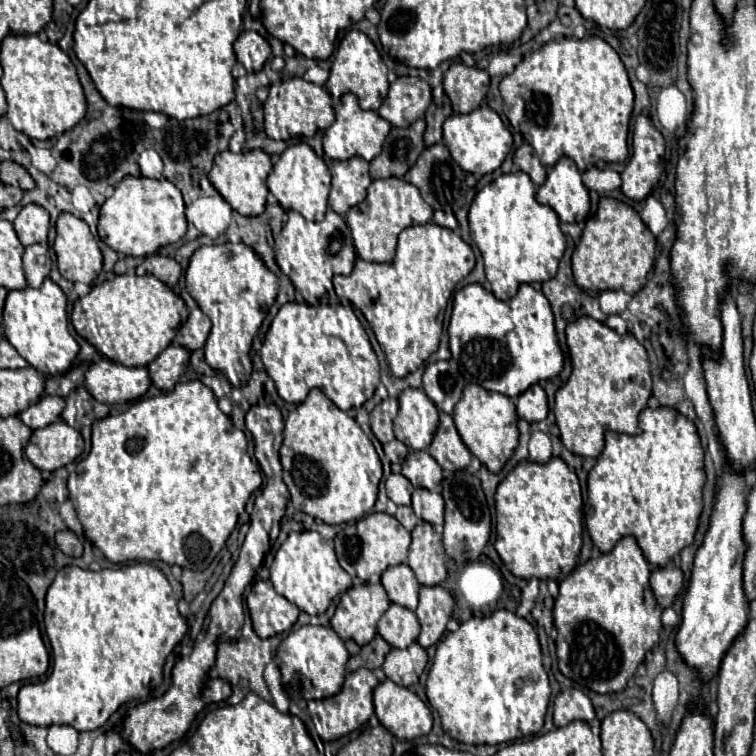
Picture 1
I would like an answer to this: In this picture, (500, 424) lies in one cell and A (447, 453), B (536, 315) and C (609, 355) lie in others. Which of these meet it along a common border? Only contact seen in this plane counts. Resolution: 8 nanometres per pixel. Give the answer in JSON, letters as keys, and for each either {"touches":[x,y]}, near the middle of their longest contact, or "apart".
{"A":{"touches":[461,436]},"B":{"touches":[491,391]},"C":"apart"}

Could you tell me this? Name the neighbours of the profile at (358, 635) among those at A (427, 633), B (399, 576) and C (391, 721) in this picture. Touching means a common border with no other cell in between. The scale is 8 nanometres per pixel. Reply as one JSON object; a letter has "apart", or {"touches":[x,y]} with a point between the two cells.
{"A":"apart","B":{"touches":[385,591]},"C":"apart"}

